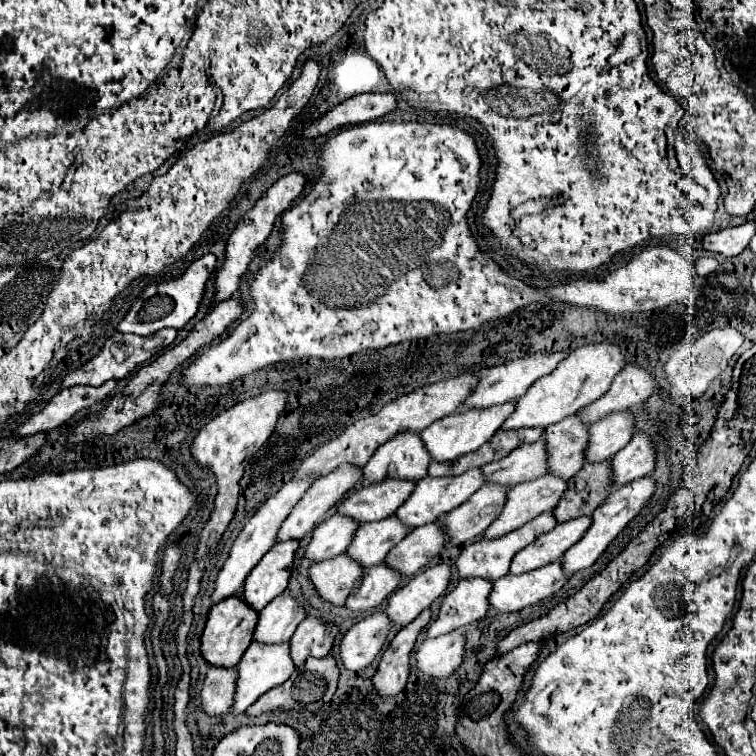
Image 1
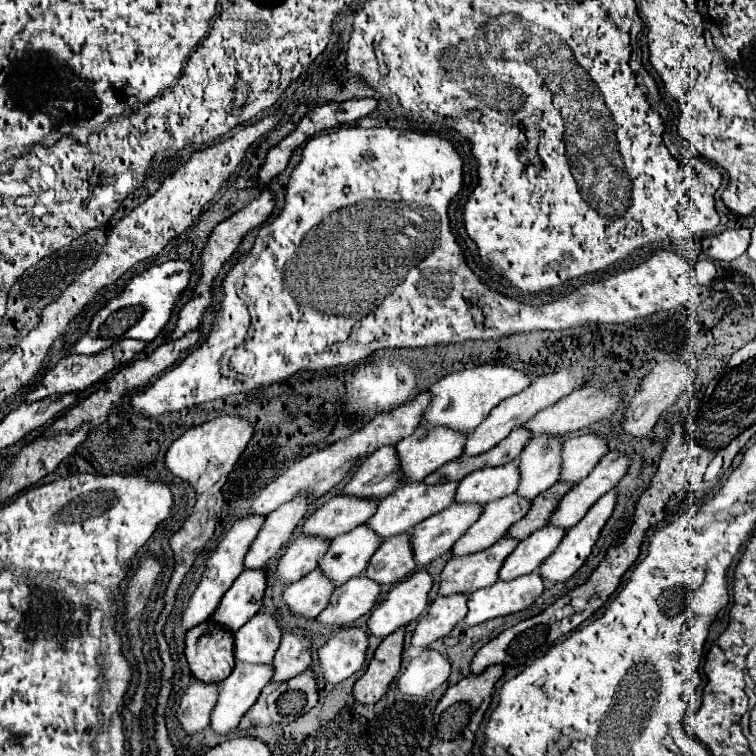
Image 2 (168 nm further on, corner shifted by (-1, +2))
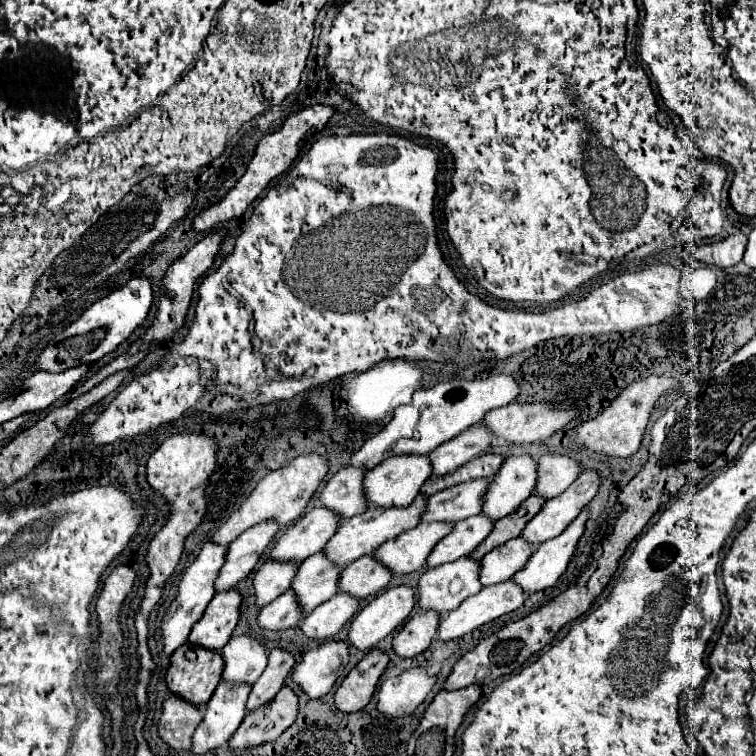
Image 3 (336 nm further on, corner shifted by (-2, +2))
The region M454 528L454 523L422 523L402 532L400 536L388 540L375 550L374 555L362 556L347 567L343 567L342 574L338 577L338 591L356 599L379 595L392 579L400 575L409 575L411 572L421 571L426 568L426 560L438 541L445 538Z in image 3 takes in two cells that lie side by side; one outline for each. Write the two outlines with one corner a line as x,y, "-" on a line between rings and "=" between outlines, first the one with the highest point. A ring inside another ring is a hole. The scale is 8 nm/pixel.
422,523
388,540
375,550
375,557
395,576
409,575
426,568
426,560
438,541
454,528
454,523
=
369,554
343,567
338,577
338,591
356,599
379,595
395,578
394,572
386,568
375,555

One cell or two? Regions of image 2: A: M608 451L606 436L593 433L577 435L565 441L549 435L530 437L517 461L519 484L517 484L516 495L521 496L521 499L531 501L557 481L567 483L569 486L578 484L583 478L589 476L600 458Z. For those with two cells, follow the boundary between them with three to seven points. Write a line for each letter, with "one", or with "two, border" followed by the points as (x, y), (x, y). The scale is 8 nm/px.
A: two, border (563, 441), (560, 444), (560, 465), (557, 480)

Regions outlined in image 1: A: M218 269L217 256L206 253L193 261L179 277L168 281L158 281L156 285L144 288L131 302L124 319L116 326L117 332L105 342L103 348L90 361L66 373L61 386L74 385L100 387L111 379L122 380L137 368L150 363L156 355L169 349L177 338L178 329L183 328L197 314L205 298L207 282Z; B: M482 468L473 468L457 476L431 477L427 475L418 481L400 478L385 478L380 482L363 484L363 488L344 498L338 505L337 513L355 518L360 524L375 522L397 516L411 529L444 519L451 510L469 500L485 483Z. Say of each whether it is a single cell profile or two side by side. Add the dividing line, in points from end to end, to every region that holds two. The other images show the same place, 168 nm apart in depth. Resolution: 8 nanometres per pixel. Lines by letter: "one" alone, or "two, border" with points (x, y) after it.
A: two, border (177, 329), (175, 327), (164, 327), (149, 336), (139, 336), (130, 332), (117, 332)
B: two, border (417, 481), (412, 492), (394, 512), (394, 515)

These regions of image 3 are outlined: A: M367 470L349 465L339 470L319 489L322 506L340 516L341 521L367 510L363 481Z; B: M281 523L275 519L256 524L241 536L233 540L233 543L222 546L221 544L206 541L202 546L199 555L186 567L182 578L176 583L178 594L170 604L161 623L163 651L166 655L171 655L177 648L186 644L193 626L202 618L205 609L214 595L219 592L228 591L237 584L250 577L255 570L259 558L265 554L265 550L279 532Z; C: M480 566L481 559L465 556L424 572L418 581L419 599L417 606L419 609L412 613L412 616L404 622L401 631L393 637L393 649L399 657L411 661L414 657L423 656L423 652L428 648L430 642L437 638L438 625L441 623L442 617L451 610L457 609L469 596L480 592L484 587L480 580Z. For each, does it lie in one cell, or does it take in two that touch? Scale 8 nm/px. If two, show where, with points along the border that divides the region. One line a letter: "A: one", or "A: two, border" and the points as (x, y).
A: one
B: two, border (228, 544), (228, 551), (225, 554), (224, 562), (214, 581), (213, 586), (216, 592)
C: two, border (418, 609), (434, 610), (441, 617)

